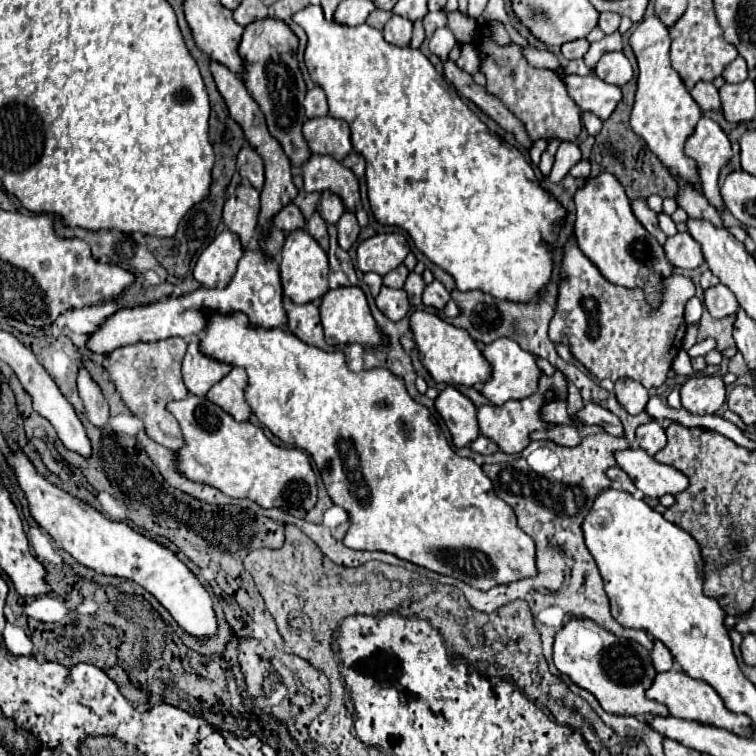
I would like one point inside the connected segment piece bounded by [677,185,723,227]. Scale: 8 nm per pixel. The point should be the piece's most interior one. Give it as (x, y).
(691, 200)

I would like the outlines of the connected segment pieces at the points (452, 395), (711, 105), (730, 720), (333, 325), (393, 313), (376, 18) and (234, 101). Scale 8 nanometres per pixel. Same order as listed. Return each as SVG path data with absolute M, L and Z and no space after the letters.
M447 387L435 399L435 409L445 419L455 447L465 447L479 437L475 405L455 387Z
M697 81L695 87L691 89L691 97L697 101L697 105L699 105L703 111L717 111L717 109L721 107L719 91L715 89L713 83Z
M667 671L667 673L659 673L651 685L651 689L647 691L647 697L653 699L653 701L659 701L663 703L669 713L673 717L679 717L679 719L687 719L687 721L697 721L701 725L713 725L713 727L721 727L721 729L727 729L739 737L751 737L755 727L751 723L751 719L747 715L737 715L737 713L731 713L721 697L717 695L717 691L707 685L705 681L697 681L697 679L691 679L689 675L685 673L675 673L675 671Z
M359 287L329 289L323 295L319 313L321 313L323 331L325 331L325 341L329 345L351 345L351 343L369 345L369 347L379 345L379 333L375 333L375 319L371 317L365 293Z
M381 287L381 293L377 295L375 305L391 321L403 319L411 307L407 301L407 293L403 289L391 289L391 287Z
M375 9L369 17L367 17L367 25L371 25L371 27L375 27L375 29L383 29L383 25L391 19L391 11L381 11L381 9Z
M211 61L211 71L213 71L213 77L215 77L215 83L217 83L217 89L219 93L223 95L227 107L229 107L229 113L231 117L241 125L241 129L245 131L245 137L249 141L249 145L261 155L263 163L265 163L265 187L261 191L261 215L259 215L259 227L263 231L267 231L271 227L271 217L287 203L291 203L295 197L297 197L297 187L293 185L291 181L291 165L289 165L289 159L285 157L281 145L269 135L267 131L267 125L265 125L265 117L259 109L259 105L253 101L253 97L249 95L243 79L235 73L231 73L227 67Z

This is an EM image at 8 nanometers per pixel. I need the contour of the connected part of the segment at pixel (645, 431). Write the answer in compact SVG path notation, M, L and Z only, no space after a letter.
M649 421L637 429L637 445L649 455L655 455L667 443L665 431L657 421Z

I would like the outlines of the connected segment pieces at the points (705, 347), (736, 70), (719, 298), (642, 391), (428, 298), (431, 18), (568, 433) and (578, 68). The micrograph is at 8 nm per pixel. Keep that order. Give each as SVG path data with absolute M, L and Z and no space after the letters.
M705 339L705 341L697 343L697 345L693 345L693 347L687 351L687 355L689 355L691 359L695 359L695 357L699 357L699 355L709 353L713 347L715 347L715 341L713 341L713 339Z
M737 57L735 61L731 61L725 69L723 69L723 79L727 83L739 83L747 79L747 65L743 61L743 57Z
M715 285L705 291L705 305L713 317L729 317L737 315L739 303L735 295L725 285Z
M633 379L615 381L615 397L631 415L641 413L649 401L647 389L639 381L633 381Z
M433 281L431 285L425 287L425 293L423 293L423 305L435 307L435 309L443 309L443 307L447 305L449 299L451 299L449 291L447 291L439 281Z
M439 11L439 13L427 13L427 15L423 17L423 27L425 27L427 37L431 37L435 29L445 27L445 25L447 25L447 15L445 15L445 11Z
M555 425L553 429L545 429L545 431L535 431L531 435L533 441L553 441L561 447L577 447L581 443L581 435L577 431L577 427L569 427L569 425Z
M573 59L569 63L569 67L565 69L565 73L567 75L571 75L571 73L575 73L575 75L591 75L591 69L583 63L583 59Z

